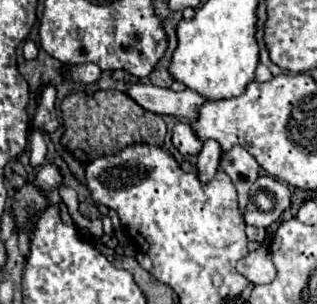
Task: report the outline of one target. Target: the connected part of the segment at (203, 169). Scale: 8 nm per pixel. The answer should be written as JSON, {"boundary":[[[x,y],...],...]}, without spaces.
{"boundary":[[[214,139],[204,141],[202,151],[198,153],[198,163],[196,163],[198,179],[200,179],[200,181],[210,181],[210,179],[212,179],[212,175],[214,175],[216,169],[218,169],[220,157],[222,157],[220,143],[214,141]]]}

